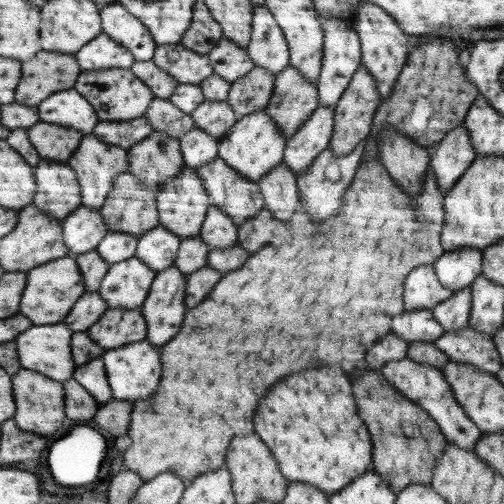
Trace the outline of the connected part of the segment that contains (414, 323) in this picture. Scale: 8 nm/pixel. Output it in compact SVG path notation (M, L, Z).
M428 310L406 311L404 316L398 316L398 320L394 320L394 334L398 334L408 345L412 342L433 343L444 332L440 322Z

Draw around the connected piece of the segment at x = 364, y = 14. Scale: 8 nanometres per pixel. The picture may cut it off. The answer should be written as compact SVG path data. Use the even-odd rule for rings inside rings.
M362 2L358 6L358 11L354 14L353 28L360 34L361 64L374 76L377 88L381 90L382 100L386 100L392 94L398 74L408 58L406 34L402 34L401 26L398 26L382 8L370 2Z

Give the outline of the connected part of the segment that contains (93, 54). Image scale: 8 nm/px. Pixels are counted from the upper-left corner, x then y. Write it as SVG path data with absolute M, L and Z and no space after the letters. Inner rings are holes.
M103 32L96 39L78 52L76 52L81 72L94 70L108 70L108 68L130 68L136 62L132 52L128 52L124 46L110 40L110 36Z

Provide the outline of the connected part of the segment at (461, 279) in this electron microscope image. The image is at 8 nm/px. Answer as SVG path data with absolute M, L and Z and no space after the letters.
M466 248L460 251L445 252L436 263L438 280L450 288L452 293L469 288L484 270L484 252Z

